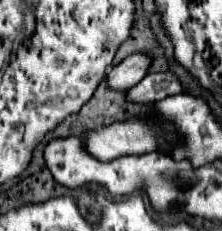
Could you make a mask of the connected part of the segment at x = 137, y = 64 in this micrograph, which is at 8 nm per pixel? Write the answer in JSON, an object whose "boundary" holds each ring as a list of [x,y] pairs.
{"boundary":[[[132,54],[132,56],[124,58],[120,64],[110,68],[110,72],[106,74],[106,82],[116,92],[128,90],[146,76],[148,66],[150,66],[150,60],[146,54]]]}

